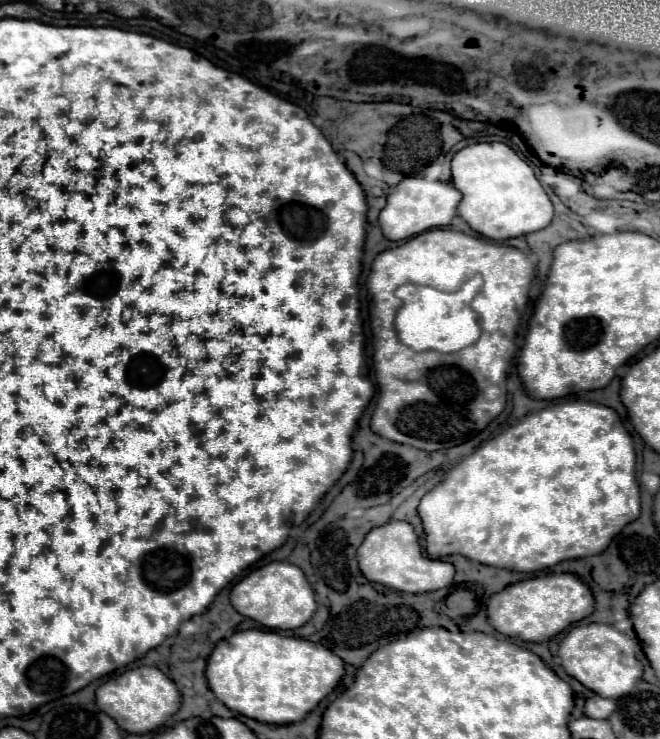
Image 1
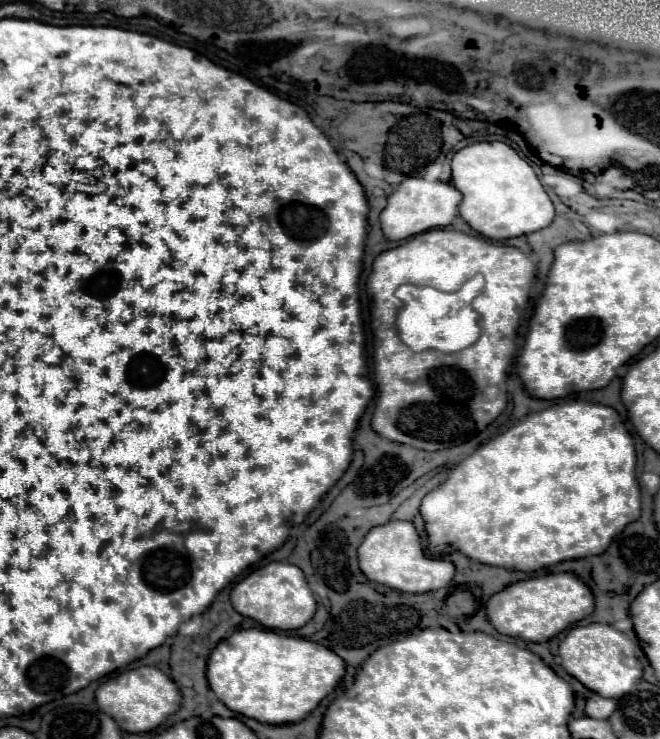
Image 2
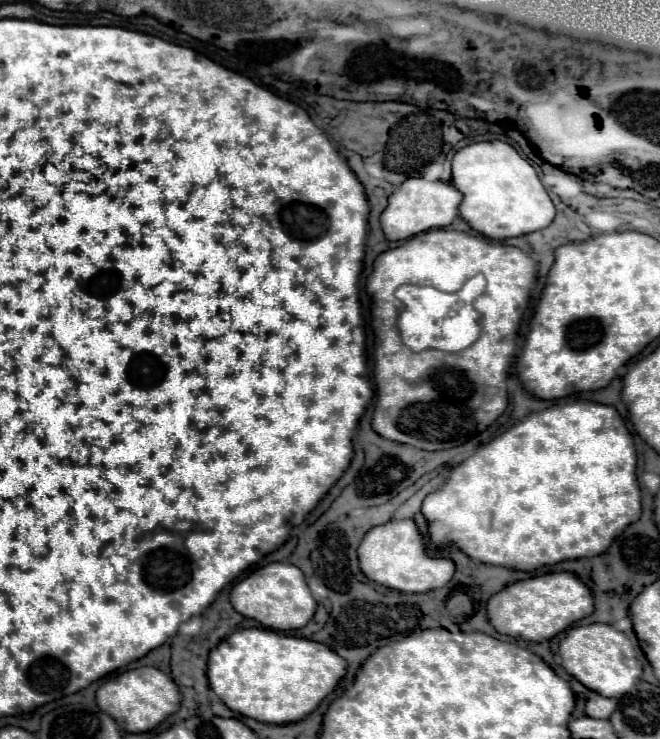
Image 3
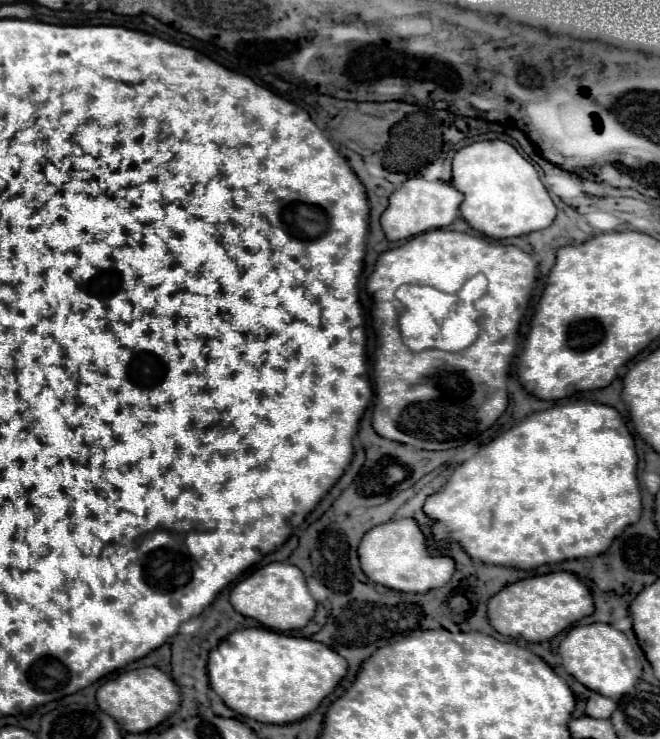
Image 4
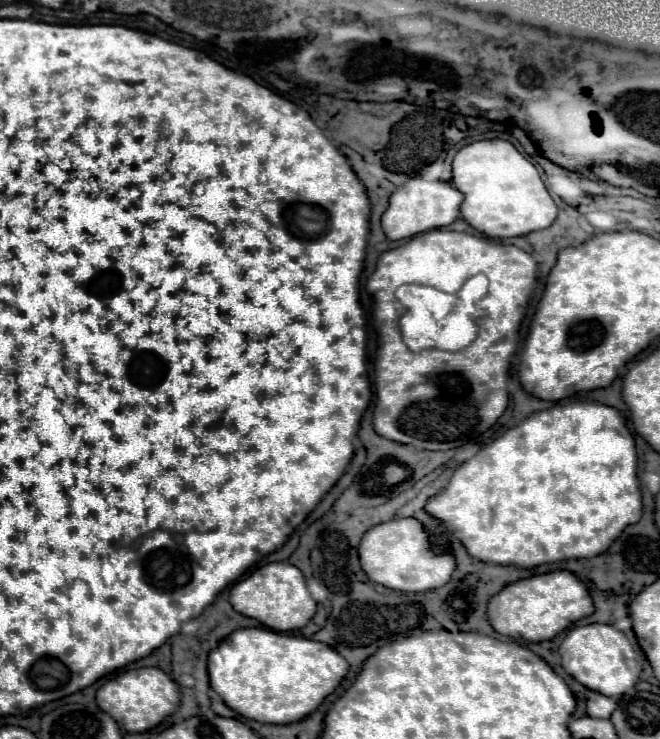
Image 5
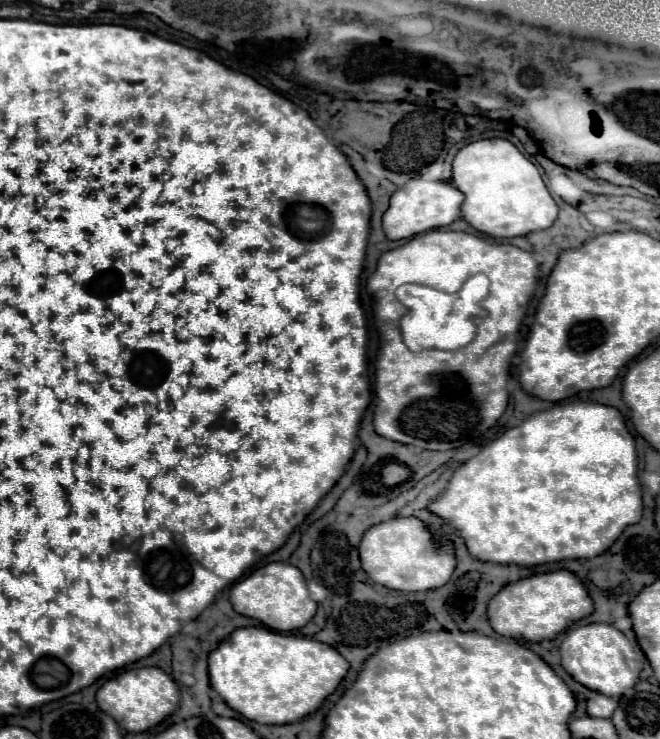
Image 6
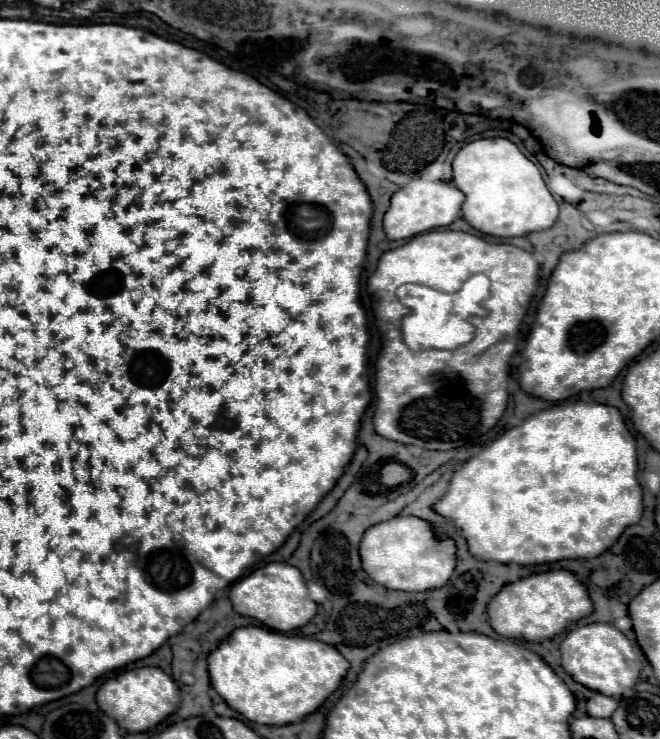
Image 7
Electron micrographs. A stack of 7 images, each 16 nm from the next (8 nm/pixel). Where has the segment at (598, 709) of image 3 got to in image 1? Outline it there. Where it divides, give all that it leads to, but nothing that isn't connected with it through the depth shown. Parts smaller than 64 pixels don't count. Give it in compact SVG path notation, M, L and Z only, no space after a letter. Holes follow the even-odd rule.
M594 694L594 696L590 696L590 698L586 700L584 714L586 714L586 716L592 716L592 718L608 718L614 710L616 710L616 700L602 698L602 696Z

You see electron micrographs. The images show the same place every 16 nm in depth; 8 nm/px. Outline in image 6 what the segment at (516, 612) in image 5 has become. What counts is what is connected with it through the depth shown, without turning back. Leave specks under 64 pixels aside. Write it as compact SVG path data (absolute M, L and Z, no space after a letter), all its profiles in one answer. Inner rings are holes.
M556 570L546 574L534 574L518 582L506 584L494 596L494 610L492 610L492 600L488 602L488 622L502 636L526 640L526 642L542 642L542 640L552 640L556 634L566 630L572 622L590 616L592 610L594 606L586 586L572 572Z

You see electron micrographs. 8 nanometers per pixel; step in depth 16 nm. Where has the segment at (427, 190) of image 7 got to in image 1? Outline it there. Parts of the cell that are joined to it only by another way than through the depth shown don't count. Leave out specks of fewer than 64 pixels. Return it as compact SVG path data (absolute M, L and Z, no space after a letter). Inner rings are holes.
M408 176L394 188L394 192L388 196L388 204L380 212L378 222L380 222L382 234L388 240L398 242L398 240L416 236L420 232L426 232L430 228L448 226L452 222L452 218L458 214L460 200L462 200L462 196L454 188L452 182L430 182L424 178Z

